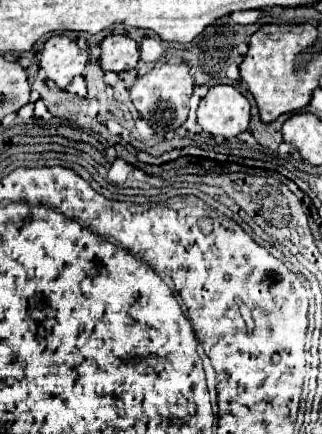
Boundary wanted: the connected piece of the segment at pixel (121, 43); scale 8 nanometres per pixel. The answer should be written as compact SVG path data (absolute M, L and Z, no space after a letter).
M108 34L102 40L100 48L102 48L100 56L102 70L112 70L112 72L132 70L140 60L138 42L132 40L128 34Z

